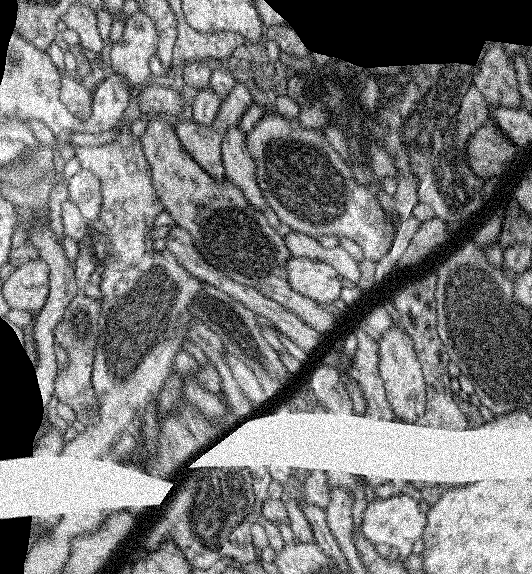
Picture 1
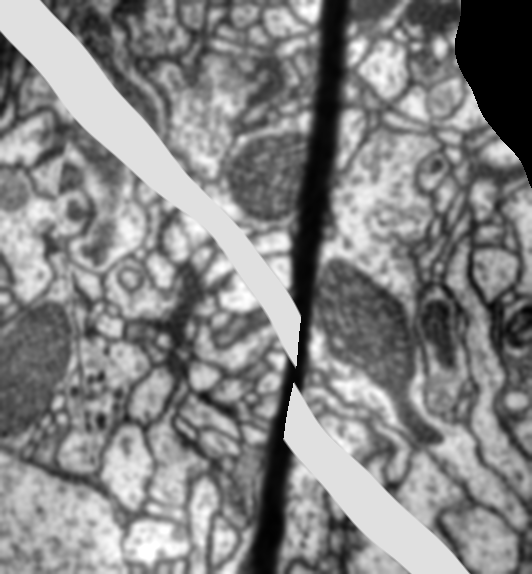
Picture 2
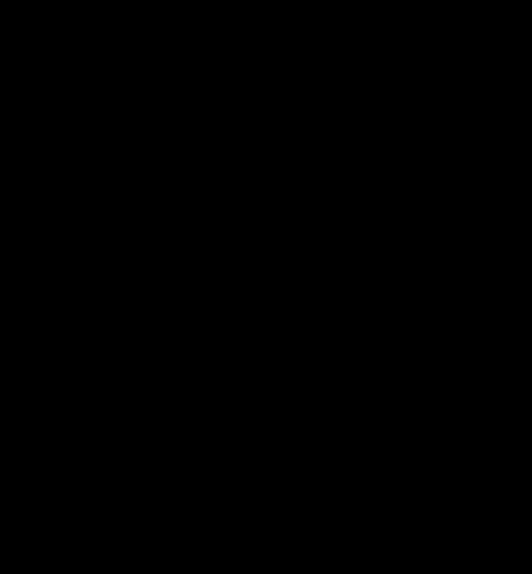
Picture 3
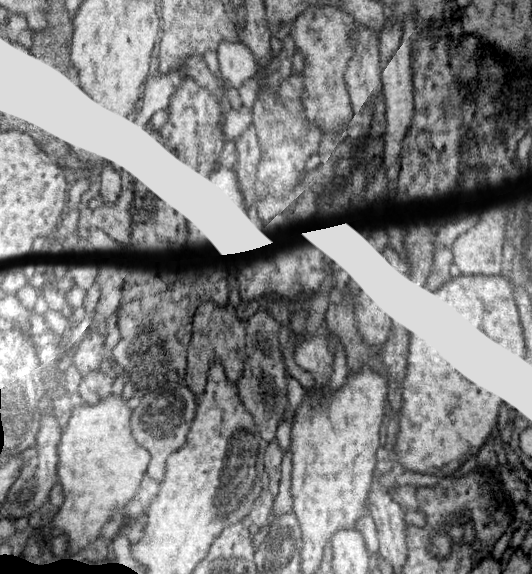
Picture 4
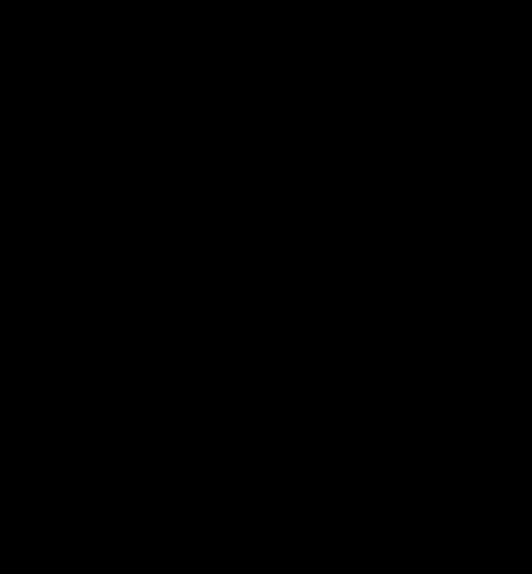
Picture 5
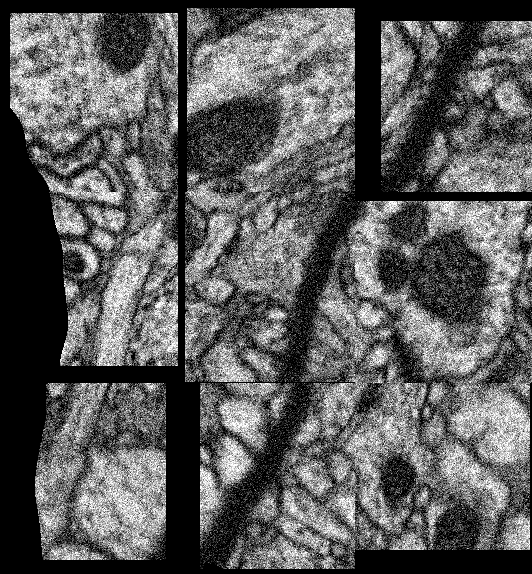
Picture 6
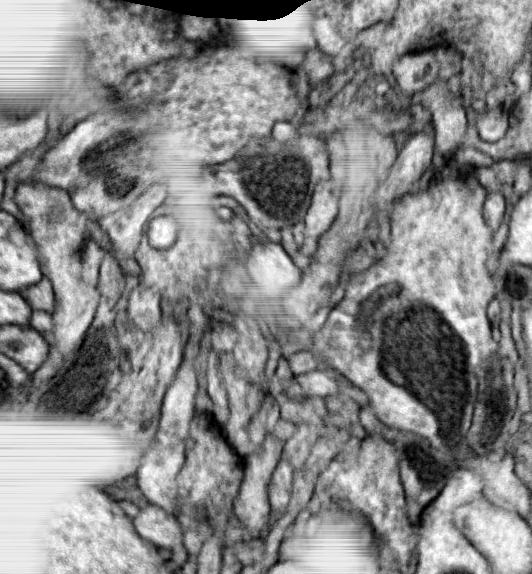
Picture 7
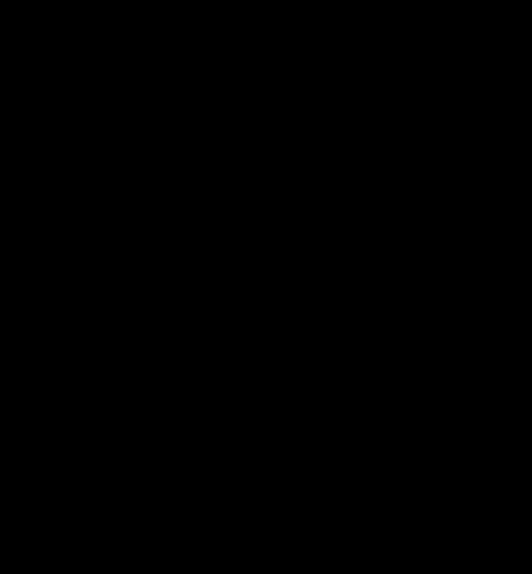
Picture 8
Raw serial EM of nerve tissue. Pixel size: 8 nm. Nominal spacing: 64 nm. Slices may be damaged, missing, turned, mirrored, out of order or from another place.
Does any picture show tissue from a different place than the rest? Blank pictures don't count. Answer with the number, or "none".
4

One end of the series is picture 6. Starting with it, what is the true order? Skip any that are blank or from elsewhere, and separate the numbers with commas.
6, 7, 2, 1

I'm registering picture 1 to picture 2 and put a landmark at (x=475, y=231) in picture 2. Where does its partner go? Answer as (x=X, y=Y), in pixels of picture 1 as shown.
(x=44, y=252)

